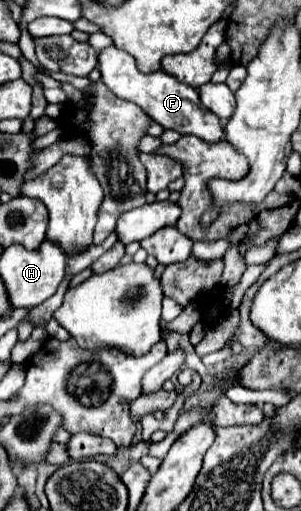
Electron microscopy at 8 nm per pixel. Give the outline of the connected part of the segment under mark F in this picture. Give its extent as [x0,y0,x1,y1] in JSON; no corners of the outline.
[99,47,223,143]

